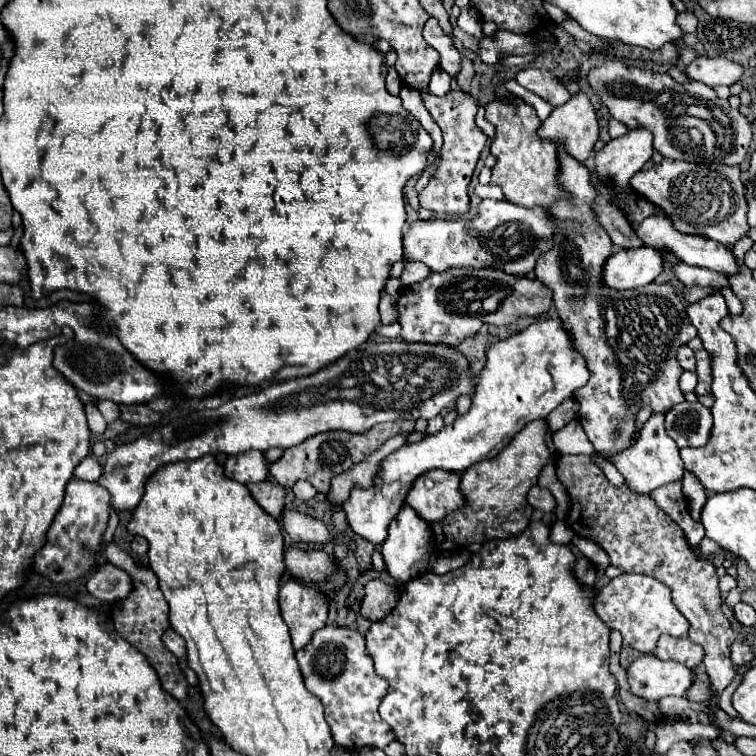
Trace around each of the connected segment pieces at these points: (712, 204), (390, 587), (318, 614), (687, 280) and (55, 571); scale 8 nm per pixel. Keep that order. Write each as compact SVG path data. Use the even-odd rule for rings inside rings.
M662 160L662 164L654 164L648 170L640 170L630 178L630 186L642 194L648 202L662 208L676 230L684 234L698 234L712 240L718 240L724 246L734 246L740 238L744 238L750 230L746 222L746 198L744 198L744 186L740 182L740 168L728 166L728 164L692 164L684 160Z
M370 580L364 588L364 600L360 606L360 614L372 622L388 616L400 598L400 590L394 584L386 584L382 580Z
M284 578L286 580L280 586L280 610L290 628L292 646L294 650L300 650L310 642L312 634L326 624L330 602L320 590L314 590L296 578Z
M682 262L680 266L674 268L674 272L680 278L680 282L684 286L688 286L688 288L690 286L706 288L706 286L714 286L714 284L720 284L720 286L728 288L728 280L722 278L722 274L716 274L716 272L708 270L708 268L696 268L696 266L688 266L688 264Z
M72 478L66 486L64 504L60 506L48 530L48 542L40 550L40 554L36 554L32 570L40 572L52 582L68 582L80 578L94 564L94 554L100 550L100 538L108 526L108 516L110 516L108 490L96 482Z

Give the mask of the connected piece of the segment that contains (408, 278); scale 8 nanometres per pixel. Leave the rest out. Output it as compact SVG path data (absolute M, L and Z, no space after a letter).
M406 262L406 268L404 268L400 280L402 280L404 286L412 286L412 284L424 280L428 274L430 274L430 270L424 264L420 264L420 262Z

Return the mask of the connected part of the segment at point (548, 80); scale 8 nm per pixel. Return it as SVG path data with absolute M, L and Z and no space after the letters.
M544 68L520 70L516 74L516 82L520 86L528 88L530 92L538 94L540 98L550 102L552 106L560 106L570 100L570 92L564 86L560 86L560 82L556 80L556 76L552 72L548 72Z

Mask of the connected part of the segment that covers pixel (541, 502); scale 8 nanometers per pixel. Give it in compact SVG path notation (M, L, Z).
M534 486L530 492L528 492L528 502L540 510L540 512L554 512L556 510L556 500L552 496L550 490L544 490L540 486Z

